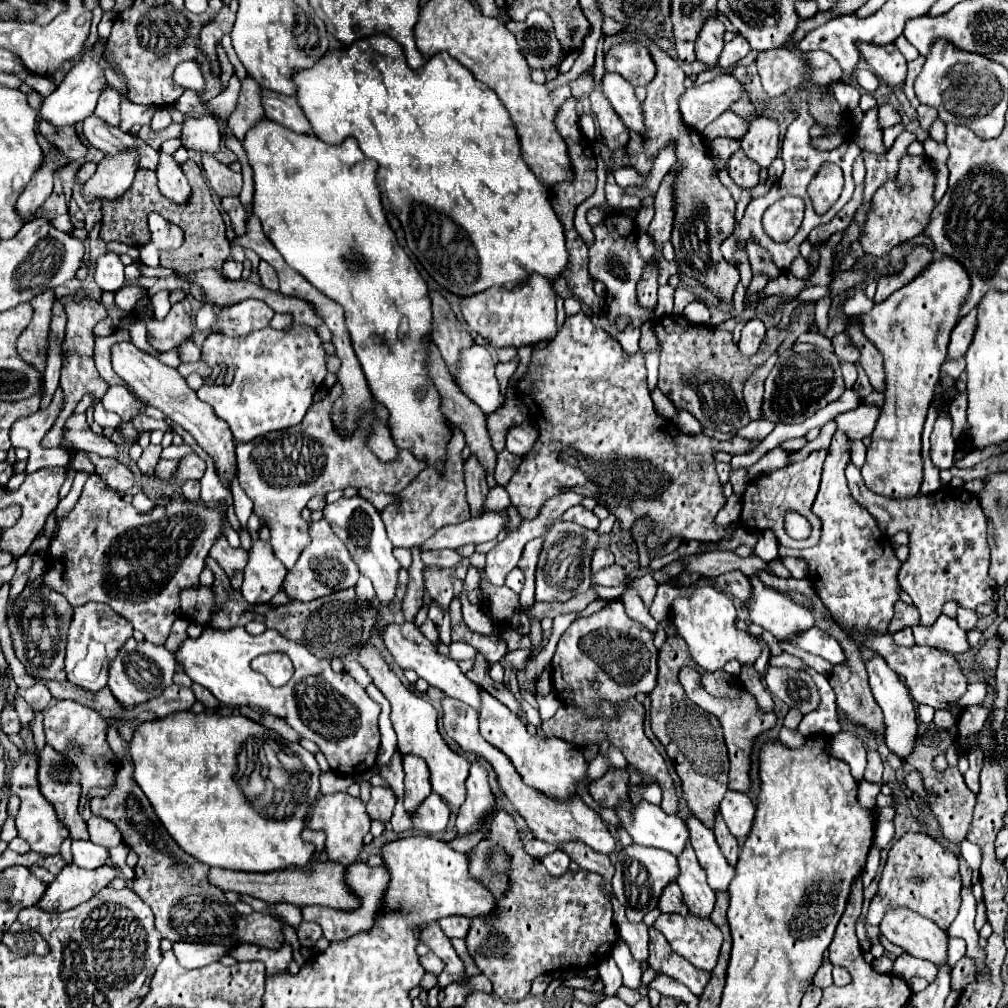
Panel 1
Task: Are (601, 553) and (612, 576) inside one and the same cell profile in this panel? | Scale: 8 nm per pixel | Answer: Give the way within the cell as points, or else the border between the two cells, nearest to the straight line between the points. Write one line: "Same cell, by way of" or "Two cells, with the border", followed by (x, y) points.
Two cells, with the border (591, 573), (601, 572), (604, 568), (610, 567), (612, 566), (612, 564), (615, 564)

